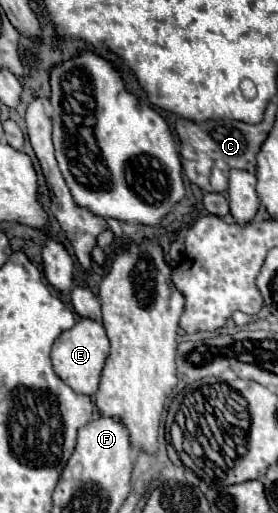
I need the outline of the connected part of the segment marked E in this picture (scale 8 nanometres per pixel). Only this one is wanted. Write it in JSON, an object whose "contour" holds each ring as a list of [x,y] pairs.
{"contour":[[[81,317],[71,329],[67,329],[59,335],[59,339],[55,341],[53,351],[51,351],[51,361],[53,361],[55,373],[73,391],[93,395],[99,387],[99,377],[101,377],[101,369],[105,365],[107,355],[109,355],[109,339],[107,339],[105,327],[95,319]]]}

